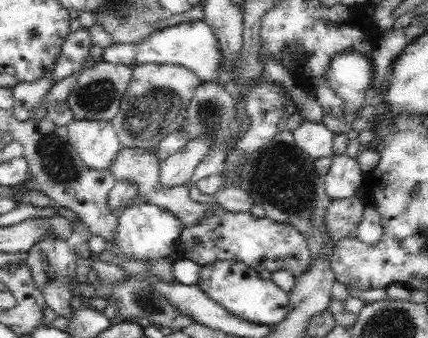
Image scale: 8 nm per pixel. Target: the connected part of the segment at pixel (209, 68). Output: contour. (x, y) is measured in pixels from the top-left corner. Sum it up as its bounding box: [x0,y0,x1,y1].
[100,20,221,82]

